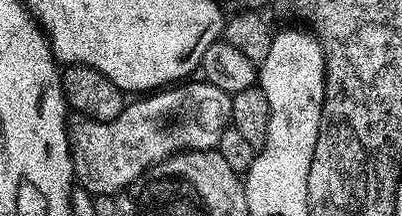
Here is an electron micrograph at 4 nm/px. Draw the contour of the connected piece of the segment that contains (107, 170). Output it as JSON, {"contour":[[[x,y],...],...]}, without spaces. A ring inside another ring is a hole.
{"contour":[[[191,79],[132,101],[135,101],[132,105],[131,102],[124,104],[117,119],[94,121],[78,115],[68,116],[67,138],[75,164],[75,180],[92,195],[120,193],[126,185],[132,185],[146,169],[152,169],[174,153],[185,153],[188,149],[215,149],[221,135],[231,125],[231,94],[202,79]]]}

